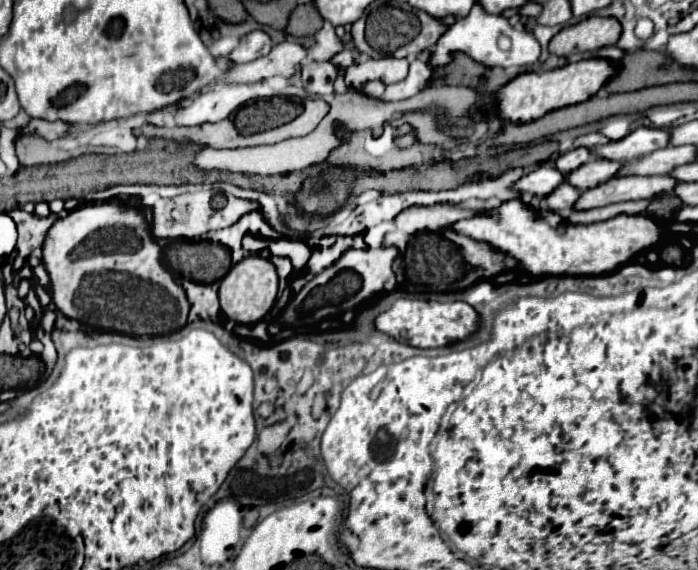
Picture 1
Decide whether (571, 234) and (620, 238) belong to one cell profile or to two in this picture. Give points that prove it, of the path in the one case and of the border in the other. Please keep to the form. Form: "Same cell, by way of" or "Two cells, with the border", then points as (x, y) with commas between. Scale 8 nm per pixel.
Same cell, by way of (596, 238)

